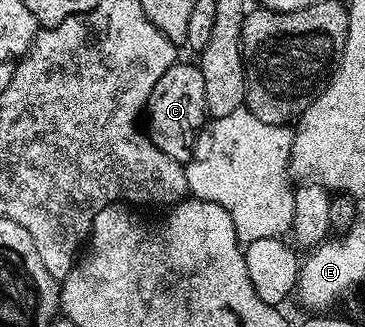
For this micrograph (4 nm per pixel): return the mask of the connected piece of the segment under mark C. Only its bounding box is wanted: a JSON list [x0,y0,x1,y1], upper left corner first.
[147,62,207,165]

